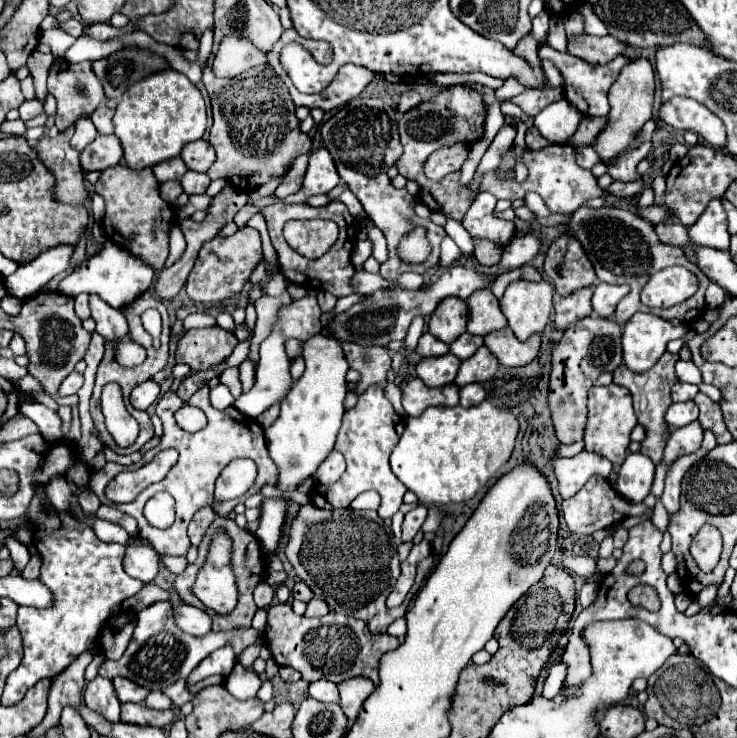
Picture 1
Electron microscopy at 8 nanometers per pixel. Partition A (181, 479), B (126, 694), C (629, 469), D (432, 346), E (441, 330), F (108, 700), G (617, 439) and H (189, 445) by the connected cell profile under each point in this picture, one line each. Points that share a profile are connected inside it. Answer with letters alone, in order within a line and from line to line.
A H
B
C
D
E
F
G

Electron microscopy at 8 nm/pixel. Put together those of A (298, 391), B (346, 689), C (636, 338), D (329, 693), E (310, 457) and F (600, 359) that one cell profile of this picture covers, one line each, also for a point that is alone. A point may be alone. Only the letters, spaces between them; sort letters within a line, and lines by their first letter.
A E
B
C
D
F

